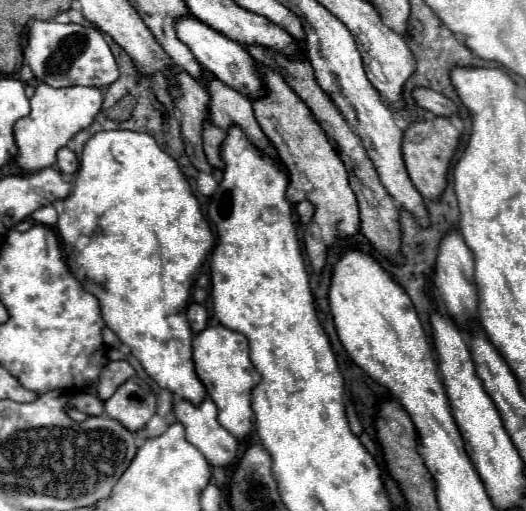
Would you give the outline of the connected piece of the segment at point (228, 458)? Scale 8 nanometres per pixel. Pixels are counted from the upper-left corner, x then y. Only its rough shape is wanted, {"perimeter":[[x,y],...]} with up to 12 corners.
{"perimeter":[[176,400],[186,440],[210,464],[236,460],[238,440],[220,426],[216,404]]}

